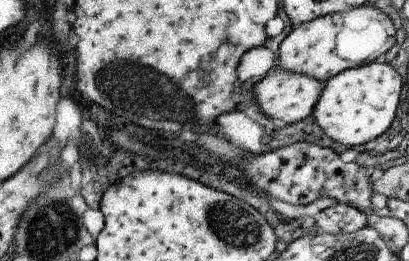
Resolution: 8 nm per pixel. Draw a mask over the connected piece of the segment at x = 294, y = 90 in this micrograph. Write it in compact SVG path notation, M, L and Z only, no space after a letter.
M276 70L276 72L268 72L268 76L264 76L260 82L256 82L252 86L252 94L256 96L258 110L268 118L270 126L276 126L276 124L284 126L284 124L300 122L306 116L312 116L314 106L322 94L322 88L324 88L324 84L318 82L316 78Z

